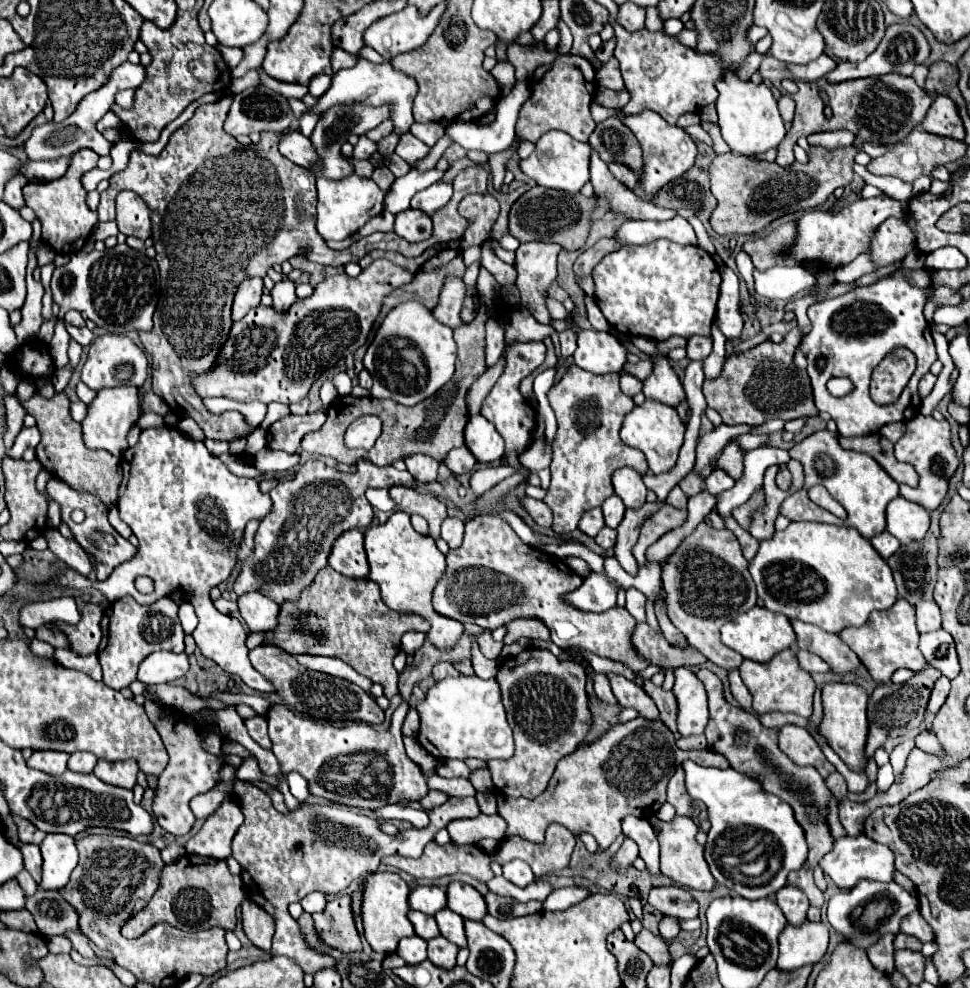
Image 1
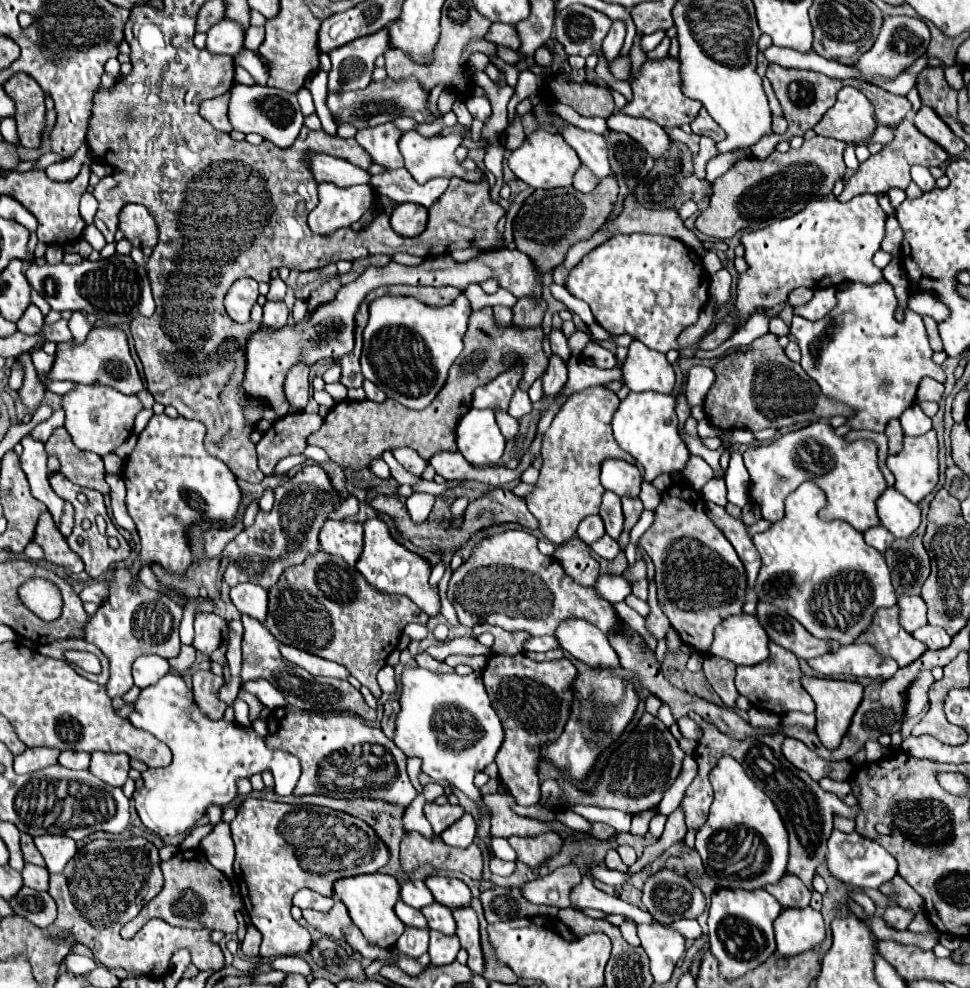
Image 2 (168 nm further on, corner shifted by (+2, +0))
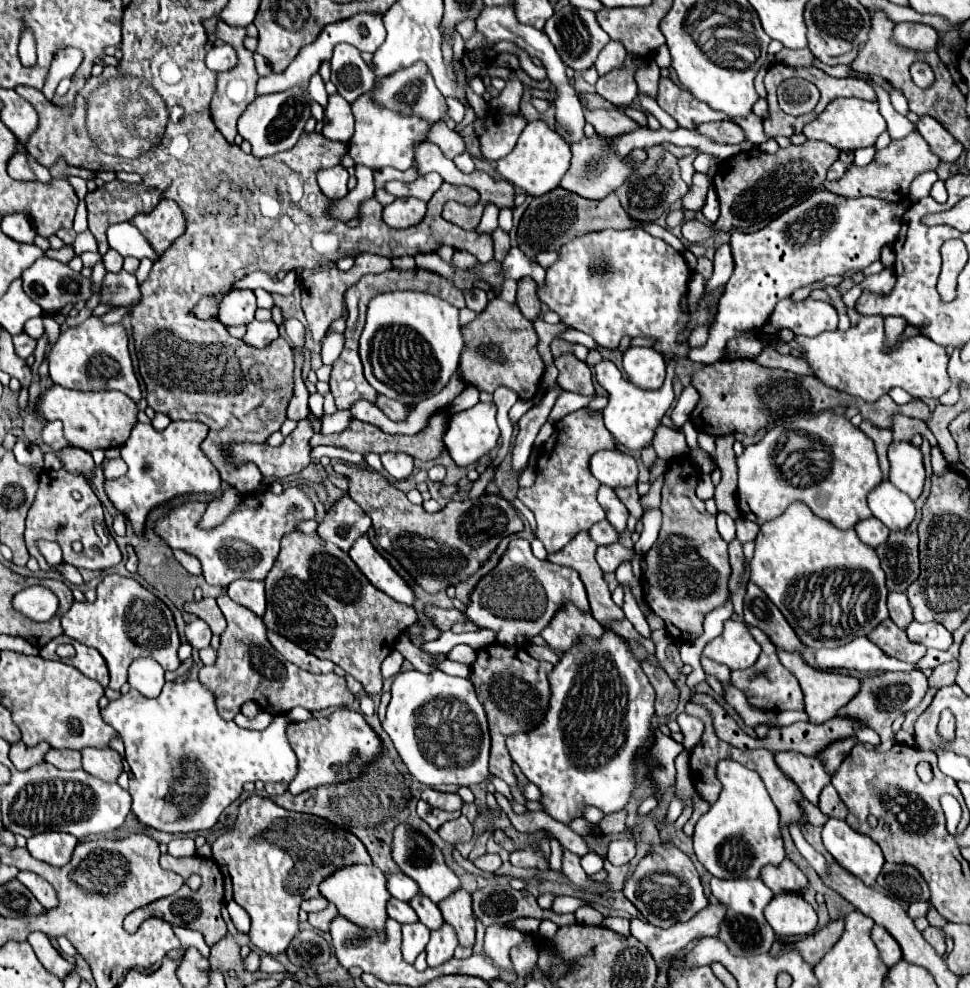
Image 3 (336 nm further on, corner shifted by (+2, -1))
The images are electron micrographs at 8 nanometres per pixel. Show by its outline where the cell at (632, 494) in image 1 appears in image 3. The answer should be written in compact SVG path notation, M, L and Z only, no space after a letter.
M599 451L591 457L591 473L599 483L617 489L637 483L637 463L631 455L621 451Z

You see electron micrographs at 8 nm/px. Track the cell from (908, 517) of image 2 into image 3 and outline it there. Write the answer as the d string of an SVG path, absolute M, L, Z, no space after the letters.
M881 481L867 497L873 517L883 521L889 531L901 531L915 519L913 501L889 481Z

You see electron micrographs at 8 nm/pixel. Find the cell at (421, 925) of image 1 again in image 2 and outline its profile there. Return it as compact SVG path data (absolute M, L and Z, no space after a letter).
M399 900L399 902L395 904L395 912L397 912L397 918L399 918L405 926L427 928L427 920L425 920L425 916L423 916L419 910L407 906L403 900Z

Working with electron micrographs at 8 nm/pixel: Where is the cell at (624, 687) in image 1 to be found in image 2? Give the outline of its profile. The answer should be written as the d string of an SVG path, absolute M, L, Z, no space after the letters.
M565 620L565 624L557 626L555 638L565 652L591 668L619 668L619 658L605 632L585 620Z

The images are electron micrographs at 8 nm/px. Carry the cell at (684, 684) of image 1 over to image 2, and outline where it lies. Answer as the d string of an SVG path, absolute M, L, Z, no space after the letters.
M689 716L679 718L677 724L679 724L679 730L681 730L681 734L683 734L685 738L691 738L691 740L699 740L699 738L701 738L701 728L699 728Z

